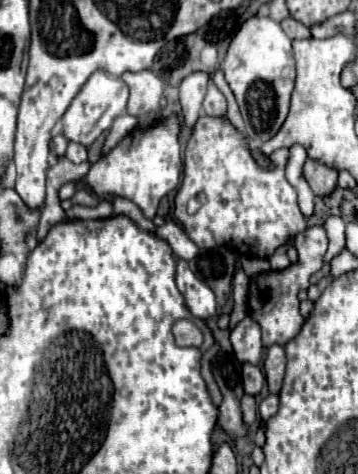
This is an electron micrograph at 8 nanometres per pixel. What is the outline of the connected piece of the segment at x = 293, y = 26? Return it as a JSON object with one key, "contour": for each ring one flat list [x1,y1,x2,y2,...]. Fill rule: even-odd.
{"contour":[[287,17,281,21,281,29,291,37,291,39,309,39,311,37,311,31,309,27,305,27,303,23]]}

